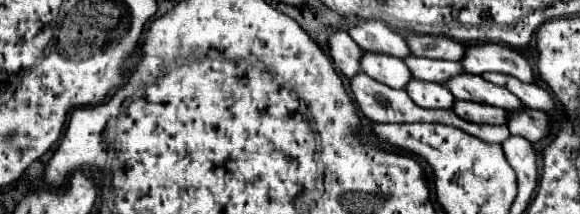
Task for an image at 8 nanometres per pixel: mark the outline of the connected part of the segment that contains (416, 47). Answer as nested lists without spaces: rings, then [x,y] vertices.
[[[406,35],[404,37],[410,45],[412,55],[428,57],[428,59],[446,59],[446,61],[460,61],[464,55],[464,45],[450,41],[448,37],[434,37],[434,35]]]

